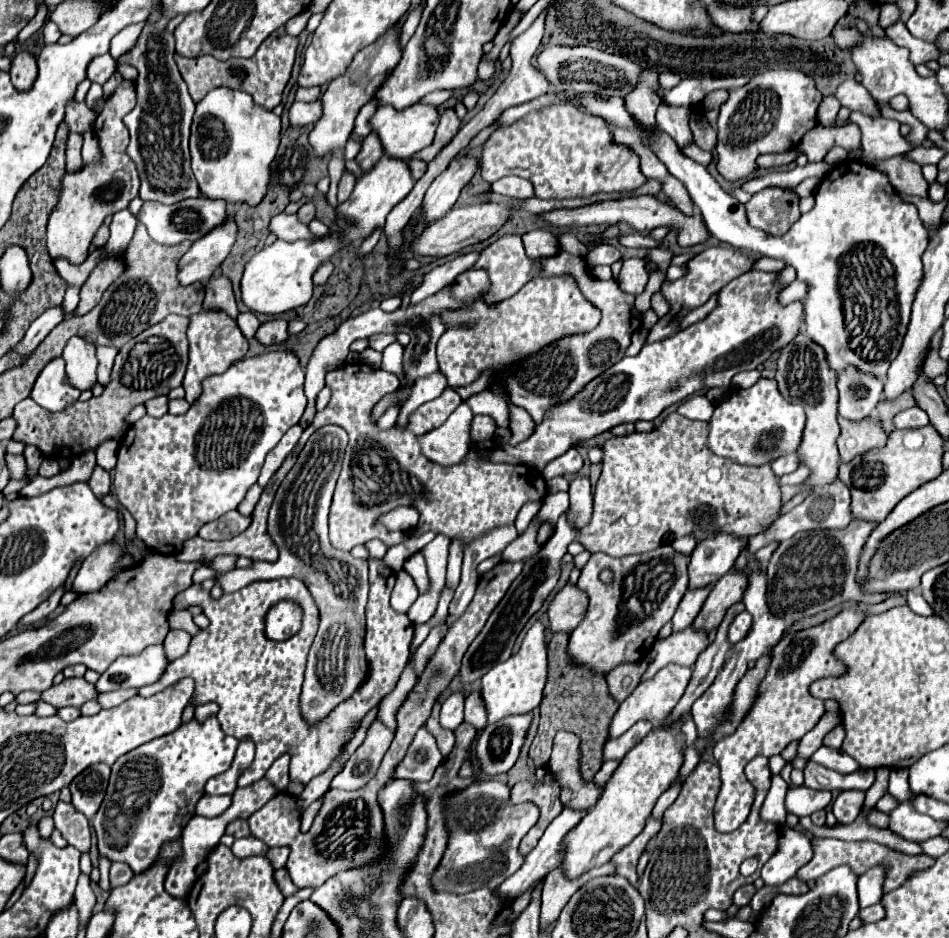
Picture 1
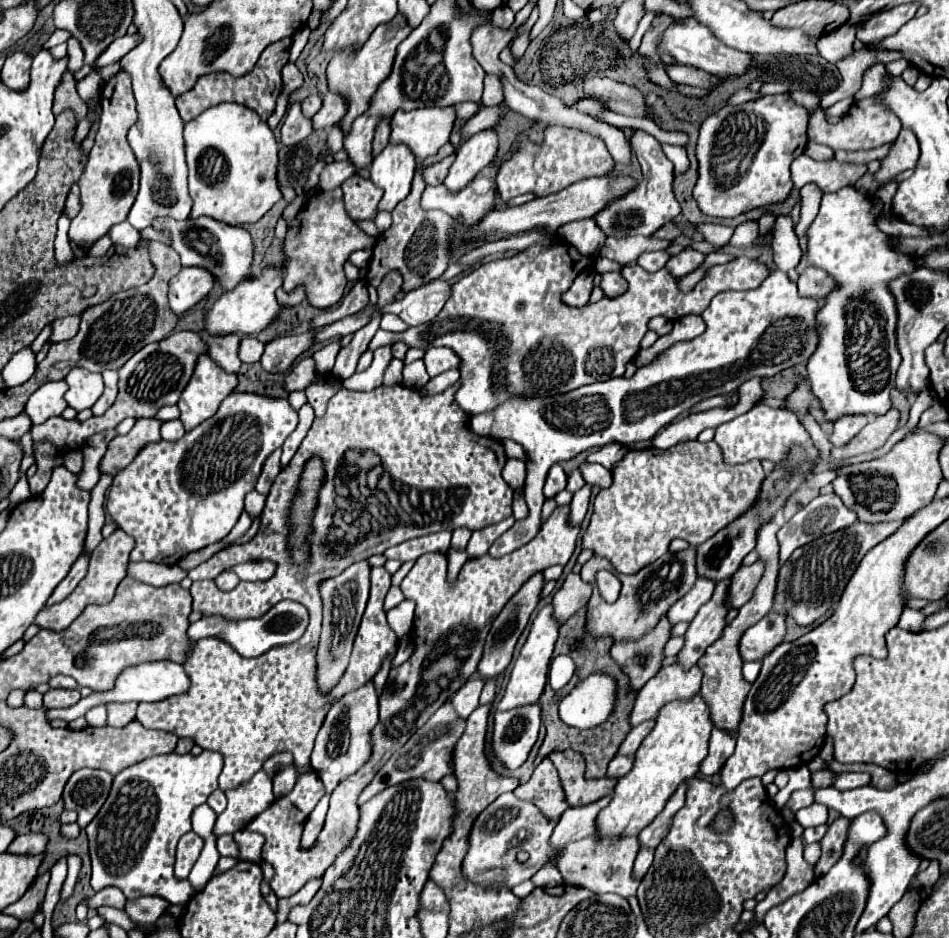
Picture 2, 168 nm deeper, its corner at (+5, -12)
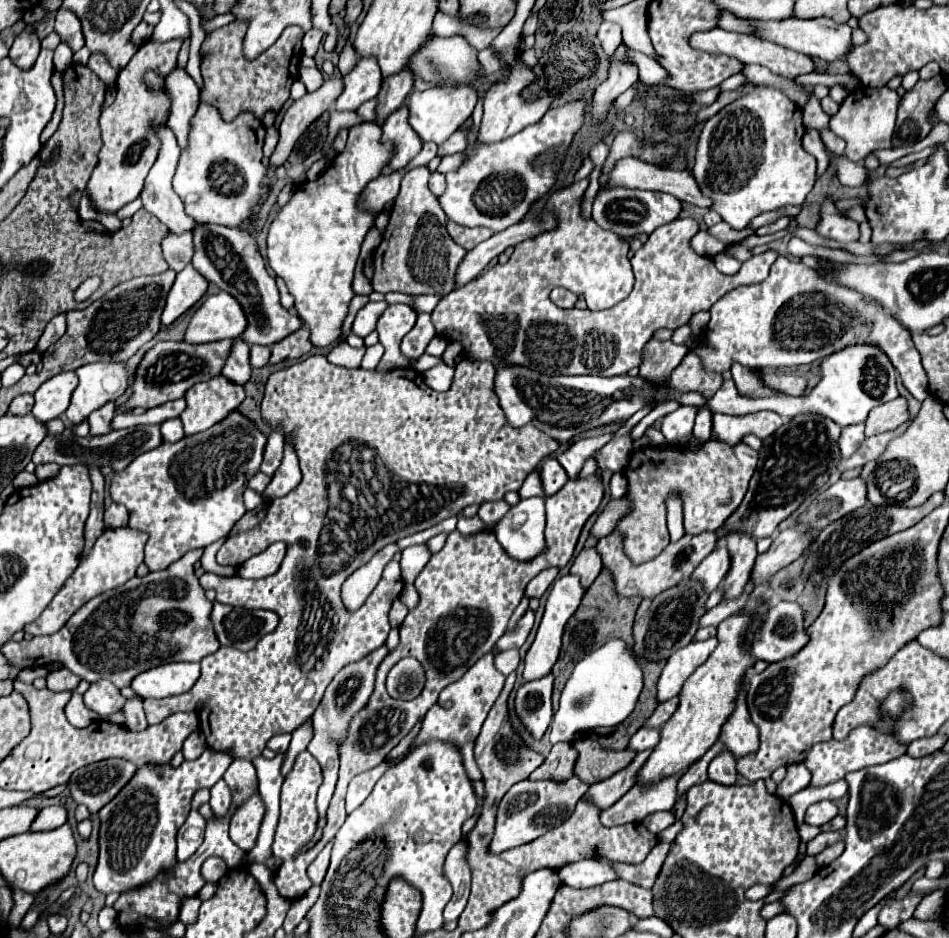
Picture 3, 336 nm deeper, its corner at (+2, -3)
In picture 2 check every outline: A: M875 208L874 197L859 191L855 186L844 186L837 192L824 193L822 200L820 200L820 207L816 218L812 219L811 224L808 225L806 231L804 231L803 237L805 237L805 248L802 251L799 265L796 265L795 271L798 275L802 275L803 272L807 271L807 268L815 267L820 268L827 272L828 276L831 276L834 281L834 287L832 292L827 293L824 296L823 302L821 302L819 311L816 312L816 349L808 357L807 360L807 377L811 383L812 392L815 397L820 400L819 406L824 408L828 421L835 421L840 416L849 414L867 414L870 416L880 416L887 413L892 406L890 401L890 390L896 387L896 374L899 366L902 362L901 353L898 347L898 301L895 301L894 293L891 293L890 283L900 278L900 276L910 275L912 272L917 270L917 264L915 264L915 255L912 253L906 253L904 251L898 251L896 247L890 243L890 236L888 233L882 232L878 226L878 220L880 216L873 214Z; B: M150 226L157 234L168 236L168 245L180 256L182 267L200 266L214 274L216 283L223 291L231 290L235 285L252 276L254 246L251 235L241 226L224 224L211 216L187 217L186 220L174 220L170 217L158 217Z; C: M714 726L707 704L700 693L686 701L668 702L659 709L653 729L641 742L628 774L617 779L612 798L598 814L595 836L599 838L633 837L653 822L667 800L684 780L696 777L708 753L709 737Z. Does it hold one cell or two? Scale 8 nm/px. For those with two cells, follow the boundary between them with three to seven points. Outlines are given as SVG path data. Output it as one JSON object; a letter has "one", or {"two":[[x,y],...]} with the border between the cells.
{"A":"one","B":"one","C":"one"}

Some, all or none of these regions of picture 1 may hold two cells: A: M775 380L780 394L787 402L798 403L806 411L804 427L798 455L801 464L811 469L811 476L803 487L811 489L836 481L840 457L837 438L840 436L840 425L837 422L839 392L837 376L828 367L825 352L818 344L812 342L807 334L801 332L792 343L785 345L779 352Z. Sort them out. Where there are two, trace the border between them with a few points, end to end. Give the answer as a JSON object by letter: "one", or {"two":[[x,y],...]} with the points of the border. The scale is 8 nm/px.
{"A":"one"}

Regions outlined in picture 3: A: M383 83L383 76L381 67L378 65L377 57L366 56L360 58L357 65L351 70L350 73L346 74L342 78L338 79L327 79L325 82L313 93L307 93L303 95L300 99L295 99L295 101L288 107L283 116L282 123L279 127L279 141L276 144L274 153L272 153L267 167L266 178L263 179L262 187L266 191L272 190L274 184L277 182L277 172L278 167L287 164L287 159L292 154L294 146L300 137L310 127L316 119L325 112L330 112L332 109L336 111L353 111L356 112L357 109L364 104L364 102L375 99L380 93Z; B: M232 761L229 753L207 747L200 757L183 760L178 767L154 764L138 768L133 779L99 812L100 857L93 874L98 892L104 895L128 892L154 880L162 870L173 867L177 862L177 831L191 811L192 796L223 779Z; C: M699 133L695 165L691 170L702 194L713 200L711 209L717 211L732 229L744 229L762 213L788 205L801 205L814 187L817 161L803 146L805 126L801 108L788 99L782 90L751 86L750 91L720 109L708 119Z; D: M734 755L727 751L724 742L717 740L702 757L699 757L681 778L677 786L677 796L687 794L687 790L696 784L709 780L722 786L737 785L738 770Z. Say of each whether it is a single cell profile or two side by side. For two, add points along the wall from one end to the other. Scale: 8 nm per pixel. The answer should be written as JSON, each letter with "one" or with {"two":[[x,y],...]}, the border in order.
{"A":{"two":[[342,77],[343,90],[335,99],[333,108]]},"B":"one","C":"one","D":{"two":[[726,750],[720,753],[708,765],[706,770],[708,779]]}}

